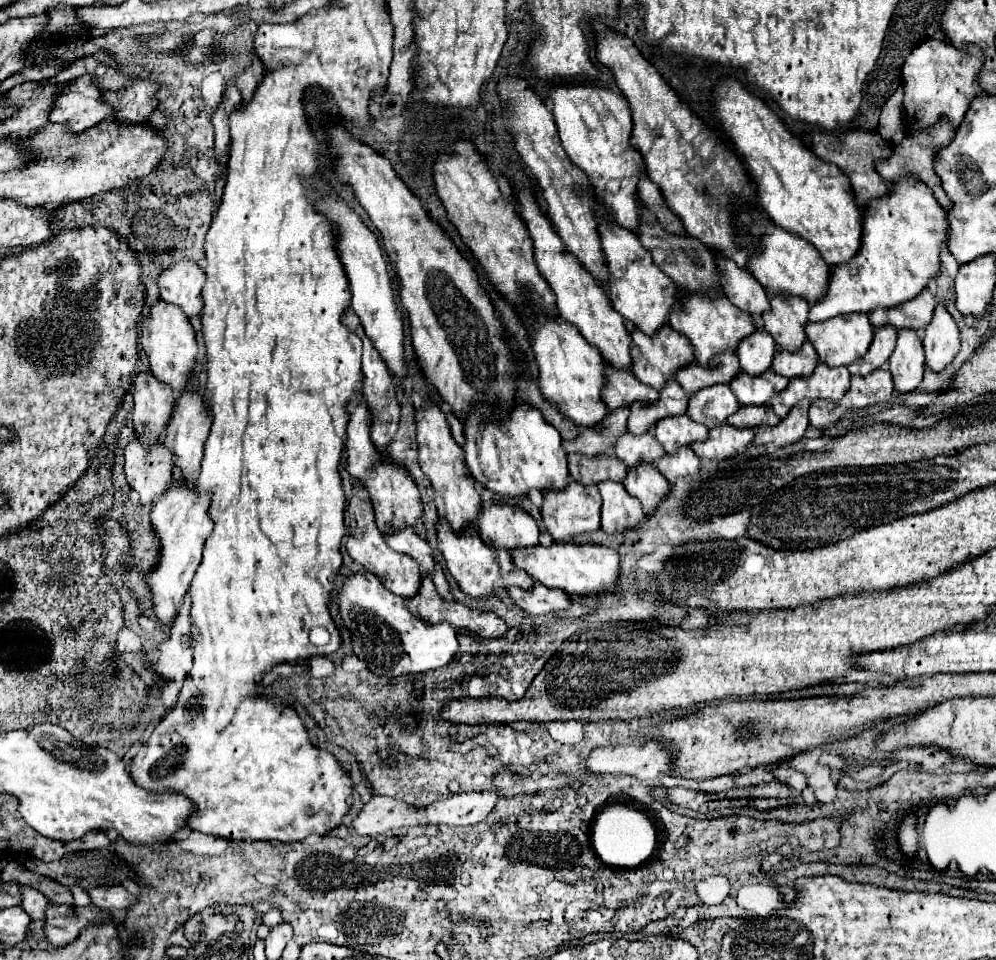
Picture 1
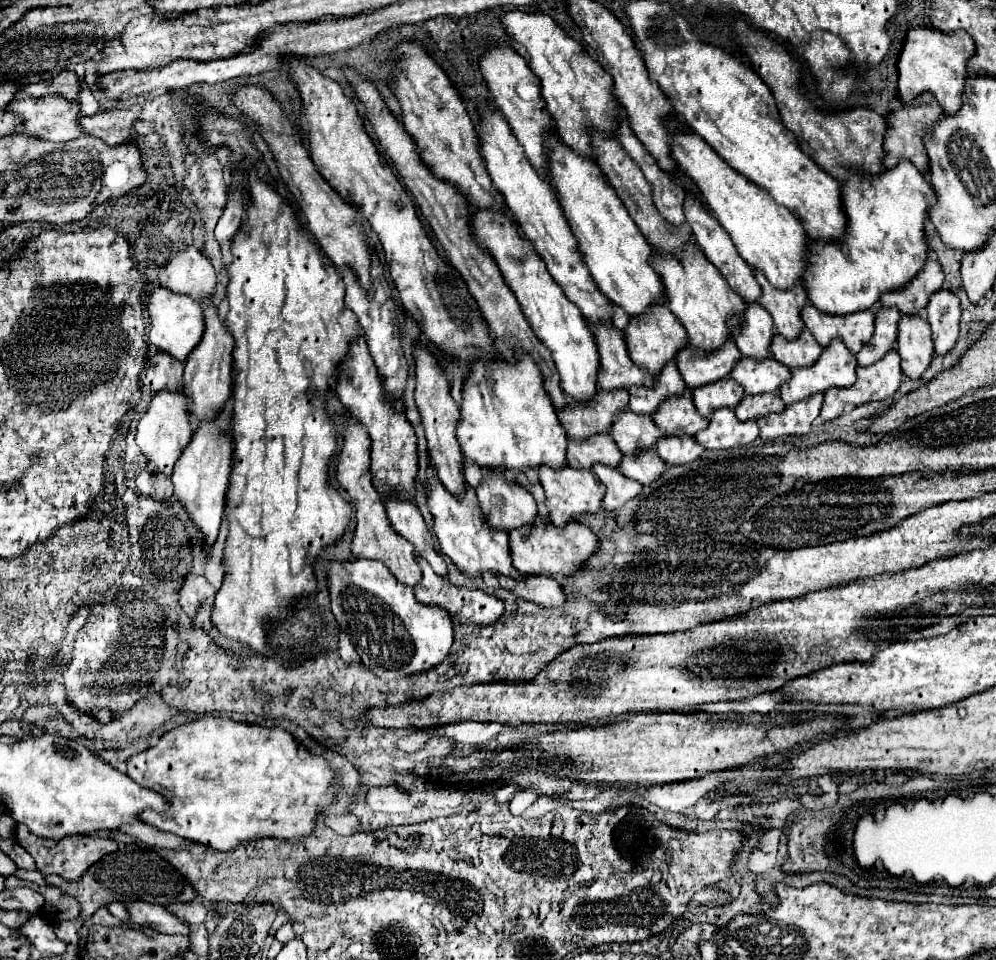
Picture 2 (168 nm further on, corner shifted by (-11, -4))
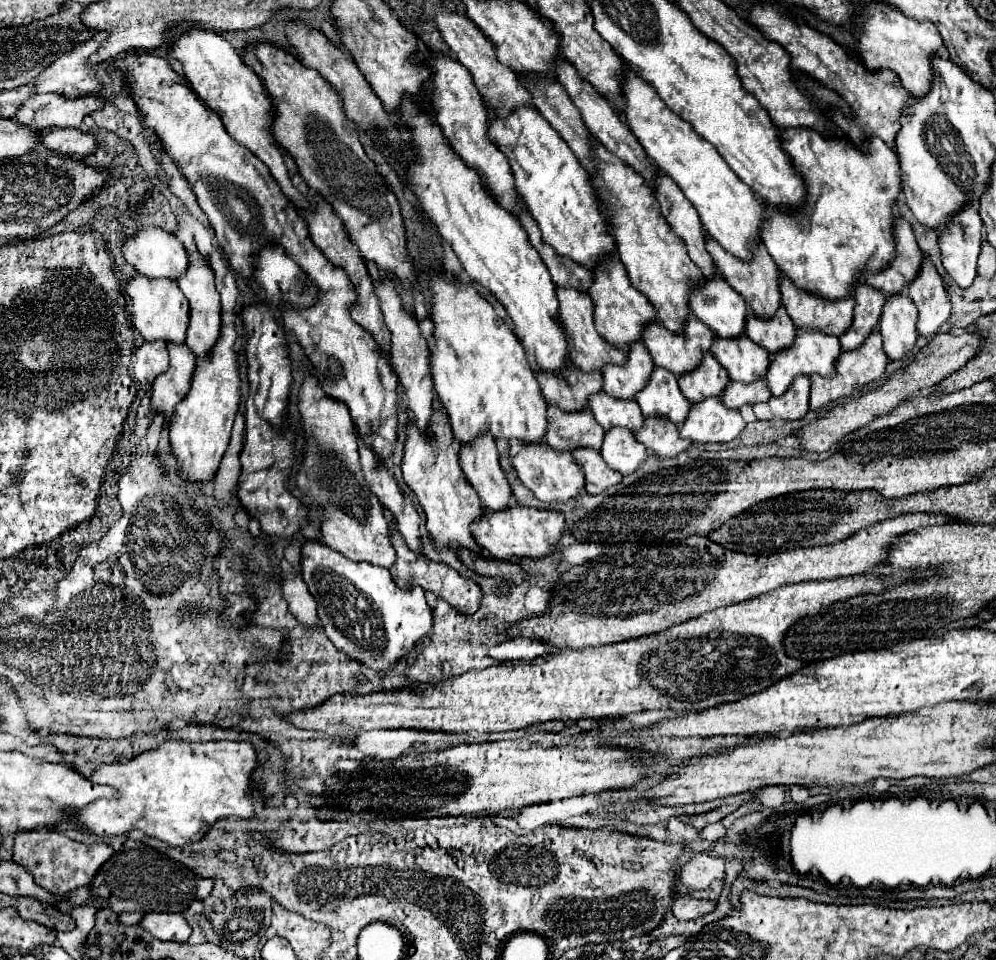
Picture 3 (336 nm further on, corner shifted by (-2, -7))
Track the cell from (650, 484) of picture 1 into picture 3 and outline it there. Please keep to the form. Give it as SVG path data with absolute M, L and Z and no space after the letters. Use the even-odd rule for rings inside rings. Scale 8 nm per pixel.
M612 427L604 433L600 453L604 461L622 475L636 471L648 457L646 447L634 437L630 429L624 427Z

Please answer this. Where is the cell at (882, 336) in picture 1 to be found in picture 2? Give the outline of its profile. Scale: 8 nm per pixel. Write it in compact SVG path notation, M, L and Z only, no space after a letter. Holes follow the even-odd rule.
M879 310L875 318L875 336L863 350L857 354L859 366L871 366L879 362L889 350L893 350L899 330L899 310Z

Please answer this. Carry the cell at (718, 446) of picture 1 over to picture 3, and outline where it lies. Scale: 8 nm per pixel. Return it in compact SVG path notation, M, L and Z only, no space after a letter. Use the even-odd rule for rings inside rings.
M706 397L690 405L688 417L680 425L680 437L702 443L724 443L736 439L744 425L740 411L726 409L720 397Z

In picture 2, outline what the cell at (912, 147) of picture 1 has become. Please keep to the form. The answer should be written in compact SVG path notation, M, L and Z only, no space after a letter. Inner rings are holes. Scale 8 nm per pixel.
M921 94L913 104L903 104L901 100L895 100L889 104L891 108L891 114L885 118L887 120L887 126L889 126L889 132L887 132L887 142L883 142L885 146L885 156L883 156L883 166L889 170L889 168L895 168L899 164L901 158L907 158L917 170L921 170L923 174L929 172L929 156L925 152L925 146L923 146L923 138L933 132L933 126L937 124L939 118L945 116L943 108L939 108L939 102L935 102L935 98L931 94Z

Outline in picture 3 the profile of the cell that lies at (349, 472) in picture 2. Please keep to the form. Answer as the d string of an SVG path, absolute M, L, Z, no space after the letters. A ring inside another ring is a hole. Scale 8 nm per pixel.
M306 375L298 391L298 413L304 431L304 459L296 473L296 487L324 509L324 521L320 527L324 543L346 559L390 569L396 561L396 553L390 545L388 521L384 507L364 481L358 441L348 407L342 401L328 397L316 377Z

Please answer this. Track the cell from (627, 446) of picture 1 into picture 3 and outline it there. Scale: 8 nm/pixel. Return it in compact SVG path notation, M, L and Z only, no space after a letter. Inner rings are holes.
M604 391L590 395L588 405L596 417L596 421L604 427L626 427L630 431L638 431L642 427L642 411L634 399L610 397Z

